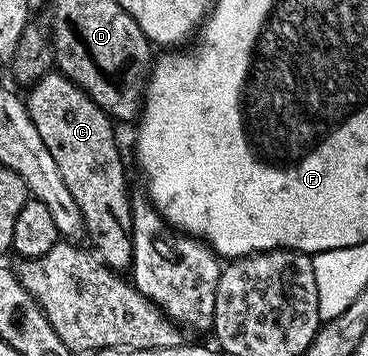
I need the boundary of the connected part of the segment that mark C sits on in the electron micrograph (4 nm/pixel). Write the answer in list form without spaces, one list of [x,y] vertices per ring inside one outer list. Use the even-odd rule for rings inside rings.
[[[57,69],[47,71],[34,83],[29,84],[25,92],[24,102],[32,117],[32,125],[36,125],[36,133],[40,133],[48,153],[52,153],[52,161],[56,161],[56,169],[60,169],[60,177],[64,177],[64,185],[68,185],[68,193],[80,205],[82,226],[85,236],[94,245],[93,250],[105,266],[115,273],[122,273],[133,264],[132,225],[134,218],[130,212],[130,192],[126,187],[126,167],[122,164],[122,155],[118,152],[118,139],[114,136],[115,124],[110,116],[88,97],[88,93],[80,90],[68,76]]]

